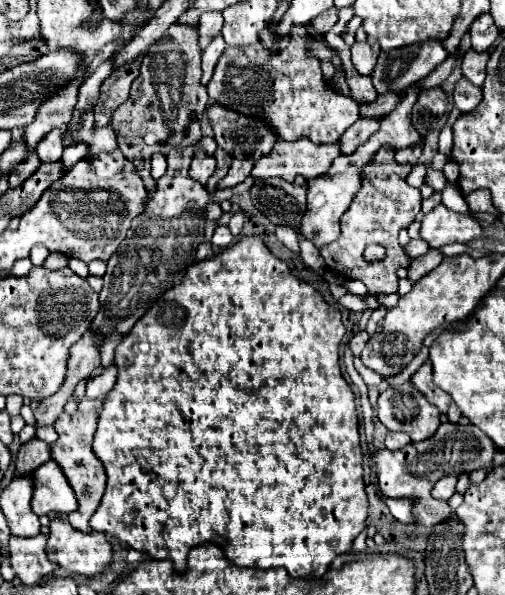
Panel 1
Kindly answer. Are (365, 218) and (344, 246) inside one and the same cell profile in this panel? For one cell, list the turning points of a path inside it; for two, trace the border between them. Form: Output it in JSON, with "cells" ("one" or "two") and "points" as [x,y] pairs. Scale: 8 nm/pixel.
{"cells":"one","points":[[350,229]]}

